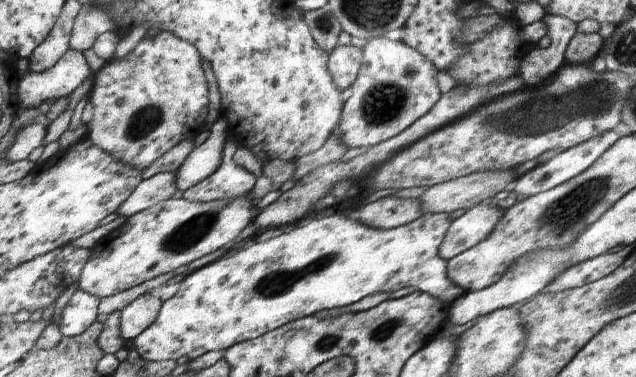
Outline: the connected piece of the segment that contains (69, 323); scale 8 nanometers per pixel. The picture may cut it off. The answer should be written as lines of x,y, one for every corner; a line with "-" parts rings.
77,289
61,313
58,328
63,337
72,338
84,333
97,319
100,298

